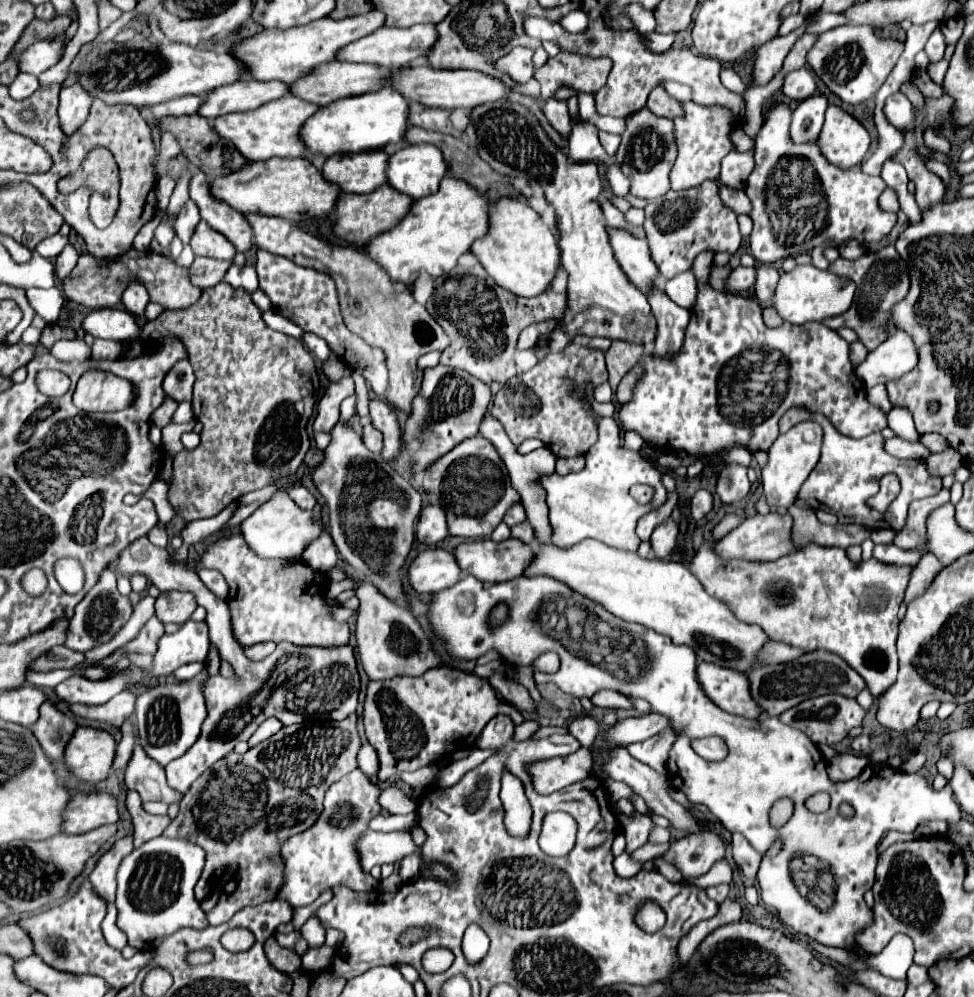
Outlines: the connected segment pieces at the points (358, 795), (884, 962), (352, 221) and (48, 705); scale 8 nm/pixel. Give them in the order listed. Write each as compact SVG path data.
M360 769L350 771L346 777L330 785L318 825L310 827L310 831L290 837L282 845L286 867L284 885L278 893L278 899L288 901L296 909L314 903L324 889L336 885L346 885L354 891L372 891L374 887L380 887L380 881L358 867L358 855L354 855L356 839L368 829L368 821L380 811L378 793L380 791L374 789L370 779Z
M894 935L890 943L876 955L862 957L868 969L874 969L890 979L906 979L906 973L913 964L914 944L908 935Z
M380 185L376 191L368 193L368 195L346 195L340 193L336 207L334 207L334 223L332 223L332 231L338 239L352 243L352 245L364 245L366 241L370 241L374 235L394 227L394 223L406 215L406 211L410 209L412 199L408 195L398 195L398 191L394 191L390 185Z
M46 701L42 703L40 717L30 727L30 731L38 739L46 757L54 761L62 761L62 751L70 741L70 735L74 735L76 723L64 713L60 713L52 701Z

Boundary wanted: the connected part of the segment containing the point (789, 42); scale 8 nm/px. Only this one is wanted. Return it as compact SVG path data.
M806 19L806 23L800 29L792 31L790 35L778 37L774 41L764 43L764 47L758 47L756 57L754 57L754 65L752 65L752 83L750 83L752 87L766 85L766 83L770 83L776 77L776 73L782 69L784 57L792 49L794 41L800 35L804 35L804 29L806 29L808 23L810 23L810 19Z

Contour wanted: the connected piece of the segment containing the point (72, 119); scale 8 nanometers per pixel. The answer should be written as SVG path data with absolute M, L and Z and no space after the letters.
M78 83L64 87L60 91L60 105L58 105L60 129L66 135L72 135L88 119L90 105L92 105L92 97L86 95L86 91L78 87Z

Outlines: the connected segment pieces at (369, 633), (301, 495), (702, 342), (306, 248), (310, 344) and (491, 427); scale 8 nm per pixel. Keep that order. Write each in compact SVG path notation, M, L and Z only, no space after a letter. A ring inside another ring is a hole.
M362 581L356 587L356 597L360 599L358 621L356 621L356 655L370 679L390 679L398 675L420 677L432 667L440 665L440 659L430 649L430 641L412 613L368 583Z
M294 485L294 487L288 491L288 495L290 495L290 499L292 499L298 507L302 507L302 509L306 509L306 511L310 511L310 509L314 507L314 495L312 495L304 485Z
M702 251L694 259L692 273L698 283L698 297L690 311L690 323L684 333L684 345L672 357L646 353L640 359L642 375L636 379L632 399L620 403L618 423L624 431L636 431L656 449L684 451L692 457L710 457L728 447L744 447L750 453L768 451L778 437L778 419L790 407L804 407L822 413L842 435L866 437L886 427L886 415L868 403L864 387L854 379L848 359L848 343L822 323L788 325L768 329L762 321L760 305L750 297L730 295L709 283L714 251Z
M246 215L246 219L254 229L254 239L260 249L294 259L296 265L324 271L334 279L340 297L344 325L352 333L360 335L366 343L384 349L390 371L386 399L392 405L410 413L410 403L414 395L418 395L422 385L422 371L416 367L418 357L434 349L446 349L450 343L442 327L432 319L430 313L426 313L426 307L414 301L406 285L390 283L390 279L386 279L386 273L378 265L370 263L370 259L366 259L356 249L332 245L320 237L302 231L300 227L296 227L286 219L266 215Z
M306 333L306 335L302 337L302 341L304 341L304 345L308 347L308 351L314 353L320 361L326 361L326 359L332 355L332 351L330 351L330 347L326 345L326 341L320 339L318 335L310 335L310 333Z
M490 413L484 415L482 423L480 423L480 435L486 437L498 451L498 455L502 457L508 473L510 473L510 481L512 481L512 487L520 493L520 501L526 509L526 515L528 515L528 523L534 527L536 531L536 539L538 543L546 543L550 541L552 537L552 531L550 531L550 523L548 523L548 507L546 507L546 493L544 489L540 487L538 479L542 475L550 475L554 473L554 463L556 463L556 455L548 449L548 447L542 447L542 449L536 449L528 455L520 455L516 451L516 447L510 443L510 439L506 439L506 433L502 431L502 425L498 423L498 419L494 419Z

